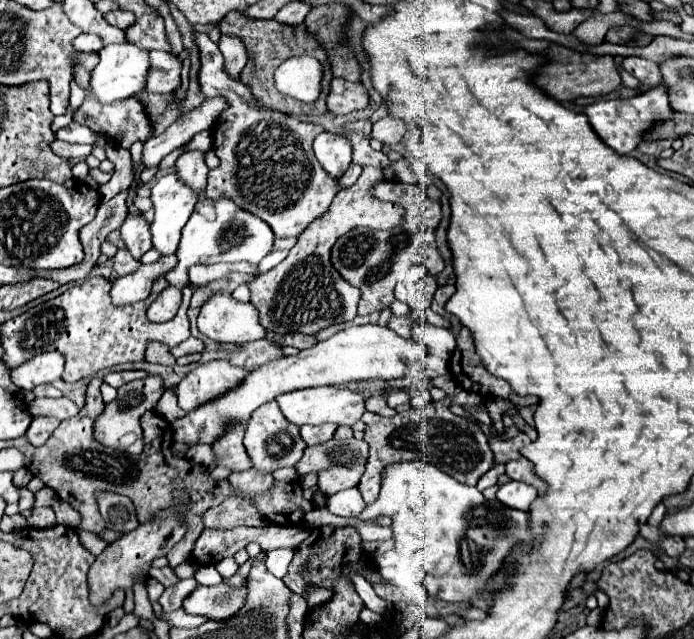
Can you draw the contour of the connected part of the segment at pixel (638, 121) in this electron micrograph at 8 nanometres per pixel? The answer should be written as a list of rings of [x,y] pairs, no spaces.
[[[658,85],[642,95],[630,97],[630,99],[614,99],[614,101],[598,101],[582,109],[582,113],[588,117],[588,123],[596,131],[596,135],[618,155],[628,155],[636,149],[636,145],[642,141],[644,133],[650,129],[650,125],[658,119],[672,117],[672,111],[668,111],[668,87]]]

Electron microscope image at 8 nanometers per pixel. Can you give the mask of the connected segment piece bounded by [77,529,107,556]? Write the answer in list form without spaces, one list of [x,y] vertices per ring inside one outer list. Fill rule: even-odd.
[[[77,529],[77,534],[83,546],[94,556],[98,556],[107,546],[107,542],[101,539],[97,534],[89,533],[81,529]]]

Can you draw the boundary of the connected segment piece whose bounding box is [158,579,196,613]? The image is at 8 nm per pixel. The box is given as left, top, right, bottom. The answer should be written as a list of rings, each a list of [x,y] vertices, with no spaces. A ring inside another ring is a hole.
[[[184,579],[184,581],[178,581],[178,583],[172,585],[172,587],[166,587],[158,601],[160,601],[162,609],[164,609],[166,613],[170,613],[170,611],[180,609],[184,597],[188,597],[194,589],[196,589],[196,579]]]

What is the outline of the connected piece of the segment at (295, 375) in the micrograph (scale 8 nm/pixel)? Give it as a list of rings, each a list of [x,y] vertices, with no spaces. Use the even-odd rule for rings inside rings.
[[[380,325],[346,327],[336,335],[332,335],[330,339],[300,351],[296,357],[282,357],[254,369],[240,387],[228,391],[224,397],[216,401],[210,401],[194,409],[184,419],[174,421],[172,423],[174,441],[182,441],[186,445],[198,445],[198,443],[212,445],[228,429],[228,423],[240,423],[240,421],[248,423],[254,409],[276,399],[282,393],[306,387],[318,387],[318,385],[336,385],[336,383],[344,385],[362,379],[382,379],[382,381],[400,379],[404,377],[406,369],[412,363],[424,359],[428,353],[430,349],[426,343],[416,339],[404,339],[388,327]]]

